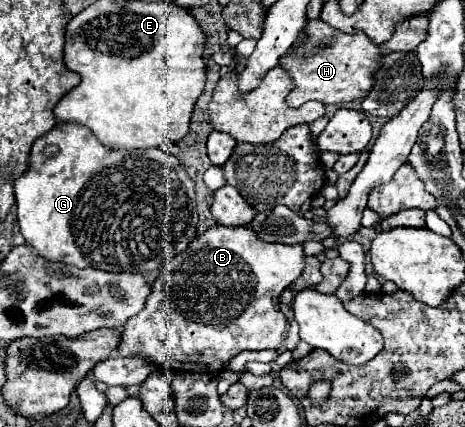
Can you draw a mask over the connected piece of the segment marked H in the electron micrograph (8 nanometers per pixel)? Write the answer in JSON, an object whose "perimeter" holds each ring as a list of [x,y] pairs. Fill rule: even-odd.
{"perimeter":[[[322,20],[306,22],[306,32],[310,34],[308,42],[302,46],[292,46],[292,50],[280,58],[296,88],[288,94],[288,104],[292,108],[300,108],[308,100],[316,100],[322,104],[346,104],[354,100],[364,100],[366,94],[374,86],[374,74],[382,66],[382,52],[364,32],[344,34],[328,28]],[[332,38],[332,46],[320,48],[318,42]]]}

